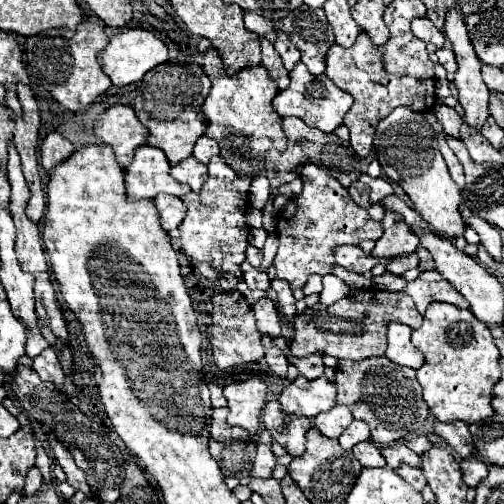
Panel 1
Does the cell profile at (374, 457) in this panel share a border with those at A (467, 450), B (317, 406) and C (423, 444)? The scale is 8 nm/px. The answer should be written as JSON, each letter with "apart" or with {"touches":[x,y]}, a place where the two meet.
{"A":"apart","B":"apart","C":"apart"}

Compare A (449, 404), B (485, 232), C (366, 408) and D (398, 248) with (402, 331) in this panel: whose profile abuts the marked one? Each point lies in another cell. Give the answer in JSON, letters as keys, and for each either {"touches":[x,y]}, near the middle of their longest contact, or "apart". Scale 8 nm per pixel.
{"A":{"touches":[418,350]},"B":"apart","C":{"touches":[399,364]},"D":"apart"}

